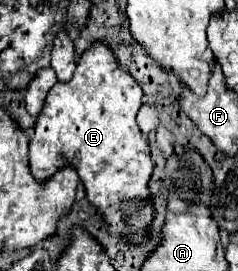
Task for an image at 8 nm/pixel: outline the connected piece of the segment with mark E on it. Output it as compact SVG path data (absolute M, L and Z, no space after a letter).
M95 43L93 49L81 55L73 79L69 83L55 83L49 91L29 143L31 173L37 177L37 181L47 181L59 169L73 167L85 187L87 199L101 211L109 231L131 245L141 245L149 241L149 227L155 219L153 203L149 201L149 179L155 163L151 161L149 143L143 139L135 121L141 107L141 97L141 87L127 71L117 65L111 49L103 43Z

